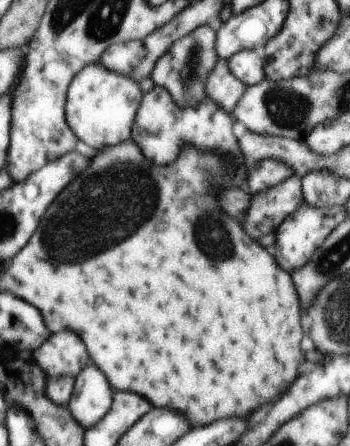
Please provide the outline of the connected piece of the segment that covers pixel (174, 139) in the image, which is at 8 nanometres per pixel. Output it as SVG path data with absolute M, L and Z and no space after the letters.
M155 85L151 92L144 94L144 100L137 111L131 139L137 142L146 159L158 165L171 164L178 157L184 143L191 143L200 149L216 151L221 157L226 157L239 166L235 186L240 188L242 180L247 179L248 161L242 154L240 144L233 134L233 123L233 117L209 97L197 106L180 107L168 90Z

